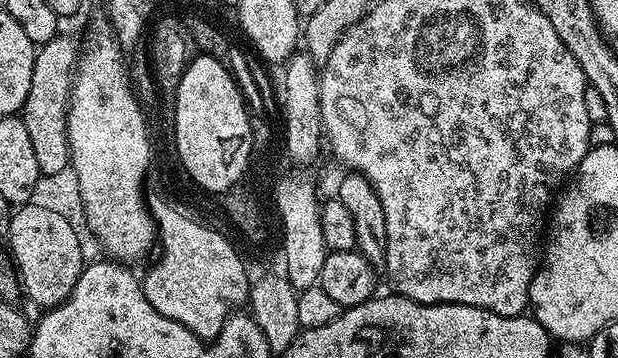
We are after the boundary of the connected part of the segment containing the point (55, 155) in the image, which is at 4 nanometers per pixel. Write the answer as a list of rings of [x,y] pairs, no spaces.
[[[66,33],[41,44],[35,50],[32,65],[32,85],[21,109],[21,117],[28,128],[28,138],[36,152],[36,165],[43,175],[58,173],[70,166],[70,142],[66,128],[66,114],[70,108],[70,91],[80,58],[80,43]]]

